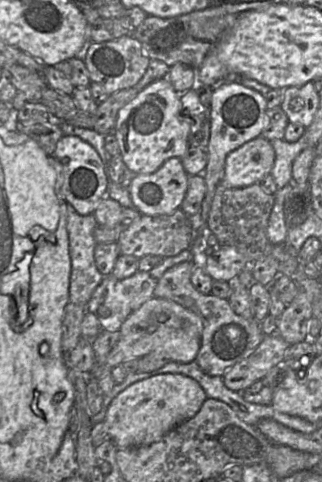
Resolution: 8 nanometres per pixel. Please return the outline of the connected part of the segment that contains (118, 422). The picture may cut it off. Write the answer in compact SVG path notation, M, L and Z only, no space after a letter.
M160 374L135 382L119 393L104 417L109 438L118 449L150 445L180 423L194 417L207 396L193 378L181 374Z

